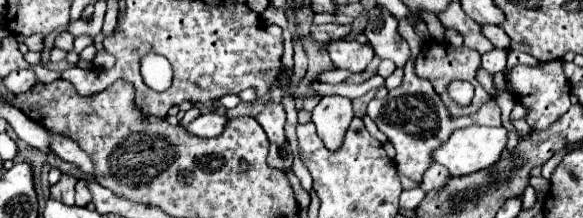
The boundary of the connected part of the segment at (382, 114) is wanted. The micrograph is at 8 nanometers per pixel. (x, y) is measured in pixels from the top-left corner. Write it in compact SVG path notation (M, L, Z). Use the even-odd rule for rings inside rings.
M394 16L398 22L398 32L400 36L404 36L404 40L410 44L412 50L412 58L408 60L408 66L404 68L404 80L402 86L394 88L388 92L386 98L374 98L370 100L366 114L376 122L376 126L388 136L388 140L394 144L396 148L396 158L394 162L398 162L398 172L412 178L414 182L420 182L424 170L428 170L432 162L432 150L436 150L436 146L440 146L440 142L448 140L448 136L458 130L458 128L466 128L472 124L478 126L502 126L502 112L500 106L496 104L494 98L490 98L486 104L482 104L482 108L470 116L460 116L460 118L452 118L450 112L446 110L444 102L440 100L440 96L434 92L432 84L416 78L414 70L412 70L412 62L416 58L416 54L420 52L422 40L416 36L412 24L408 18L398 18ZM408 134L408 136L406 136Z

